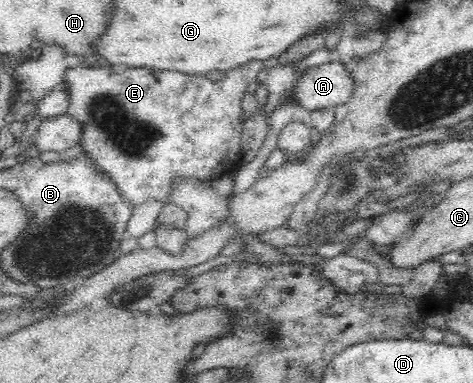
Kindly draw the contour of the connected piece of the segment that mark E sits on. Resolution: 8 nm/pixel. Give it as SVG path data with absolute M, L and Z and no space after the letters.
M261 60L247 62L225 72L224 78L217 82L212 82L203 75L184 74L174 70L152 70L151 68L113 67L110 65L100 67L68 67L64 75L63 82L66 83L66 91L70 93L70 104L65 114L72 119L82 123L82 140L80 147L84 150L84 156L90 157L94 161L95 167L105 174L118 187L121 197L128 203L136 207L146 200L159 200L170 203L170 192L174 188L174 182L178 178L193 178L193 180L211 180L214 177L232 172L241 162L241 134L244 120L242 120L242 99L246 93L249 82L256 82L258 73L265 71L265 66Z

